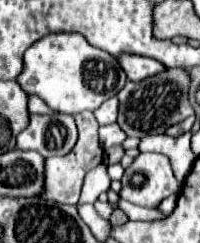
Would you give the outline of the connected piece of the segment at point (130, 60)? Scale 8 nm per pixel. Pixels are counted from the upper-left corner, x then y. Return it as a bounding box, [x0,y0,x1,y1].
[119,54,167,82]

